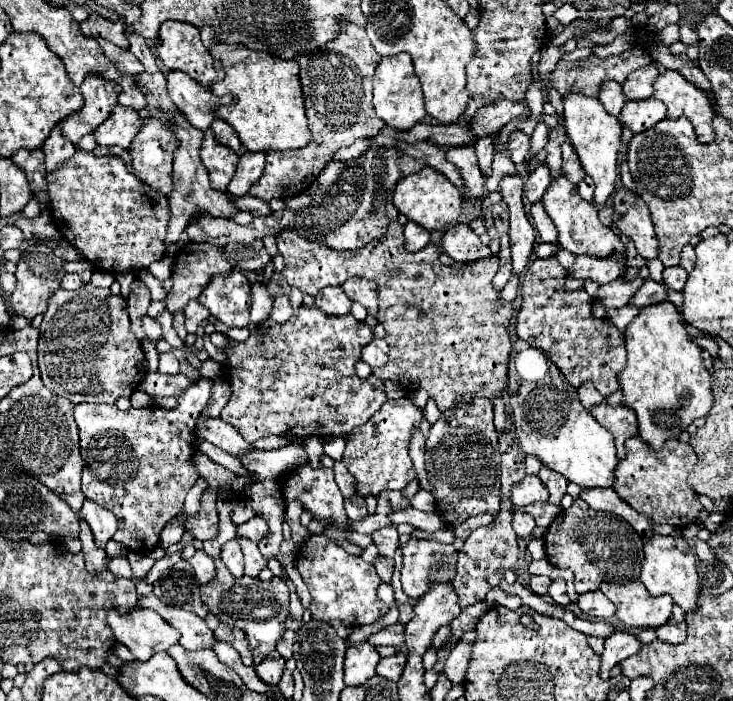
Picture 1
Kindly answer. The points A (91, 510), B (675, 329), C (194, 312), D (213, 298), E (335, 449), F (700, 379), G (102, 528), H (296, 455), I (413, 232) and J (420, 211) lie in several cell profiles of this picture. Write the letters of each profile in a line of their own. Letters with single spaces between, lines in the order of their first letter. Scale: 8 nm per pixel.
A G
B F
C
D
E
H
I
J

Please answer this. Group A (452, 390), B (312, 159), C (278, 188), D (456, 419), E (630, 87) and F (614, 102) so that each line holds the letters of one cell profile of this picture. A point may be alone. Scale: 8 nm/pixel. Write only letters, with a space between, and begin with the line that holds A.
A
B C
D
E
F

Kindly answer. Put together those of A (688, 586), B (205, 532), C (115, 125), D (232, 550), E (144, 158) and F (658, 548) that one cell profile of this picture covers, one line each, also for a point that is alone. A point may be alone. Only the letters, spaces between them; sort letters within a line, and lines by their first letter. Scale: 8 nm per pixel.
A F
B
C
D
E

